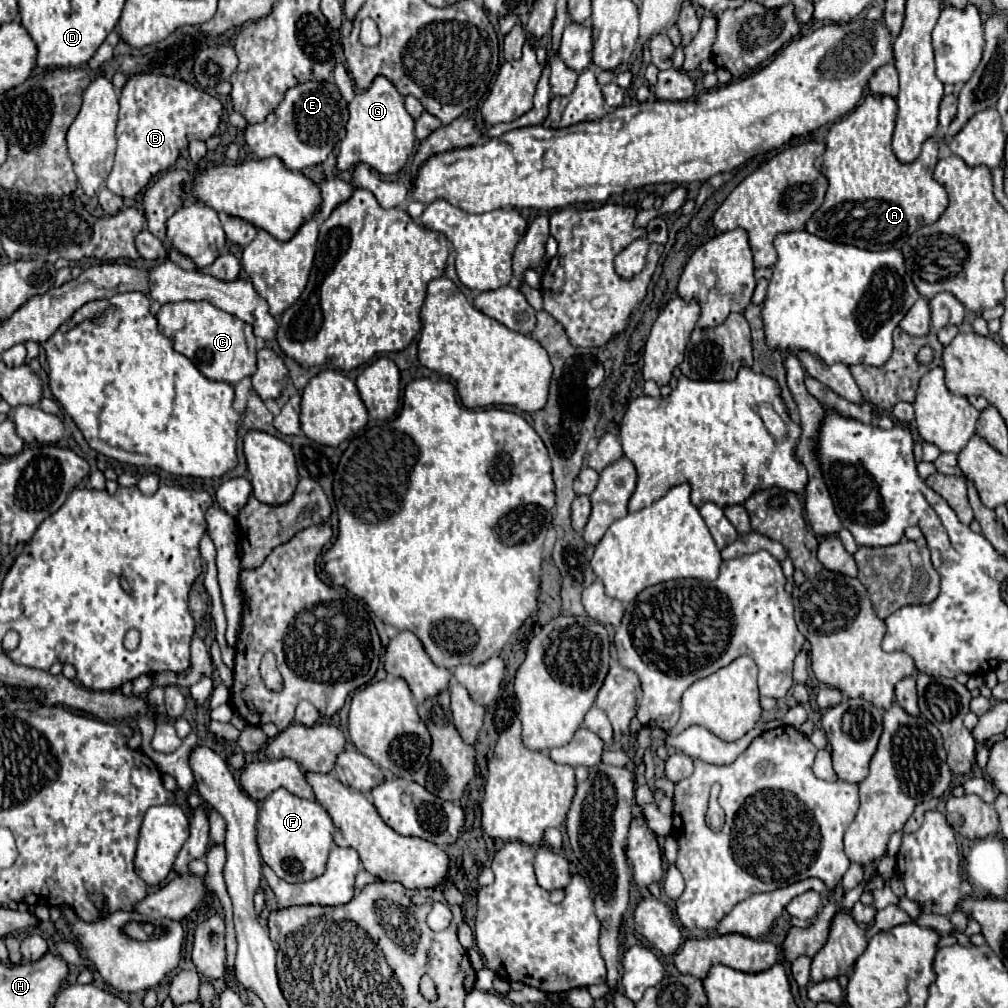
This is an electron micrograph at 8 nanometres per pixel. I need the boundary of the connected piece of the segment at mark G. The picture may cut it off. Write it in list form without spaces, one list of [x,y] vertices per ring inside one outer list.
[[[378,76],[368,90],[356,92],[354,100],[348,104],[348,116],[350,118],[346,122],[346,136],[340,142],[336,160],[338,170],[346,172],[362,162],[384,176],[398,174],[414,152],[416,138],[414,118],[406,112],[404,98],[400,96],[400,92],[396,92],[396,86],[388,78]]]

